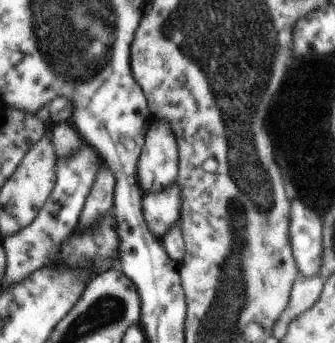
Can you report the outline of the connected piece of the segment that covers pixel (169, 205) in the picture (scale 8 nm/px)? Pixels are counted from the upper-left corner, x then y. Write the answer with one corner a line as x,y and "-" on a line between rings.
176,182
156,194
146,194
145,218
150,220
150,226
158,238
178,222
180,202
180,186

